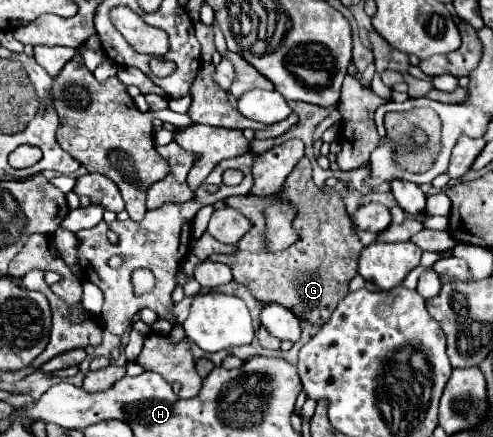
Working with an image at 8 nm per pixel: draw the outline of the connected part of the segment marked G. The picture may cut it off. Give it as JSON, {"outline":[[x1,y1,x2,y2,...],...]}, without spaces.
{"outline":[[302,157,294,167,286,185,286,199,290,199,294,207,298,207,294,229,300,235,300,241,280,253,266,253,262,213,266,207,264,199,252,195,228,197,226,205,248,217,252,221,252,229,244,239,238,241,236,253,214,255,210,259,228,265,232,269,234,281,242,283,254,295,254,299,262,303,278,303,302,321,310,321,320,327,330,319,340,299,344,299,344,295,348,293,348,283,358,273,358,255,364,245,360,243,352,227,352,219,346,213,342,195,332,189,318,189,312,183,312,167,306,157]]}

